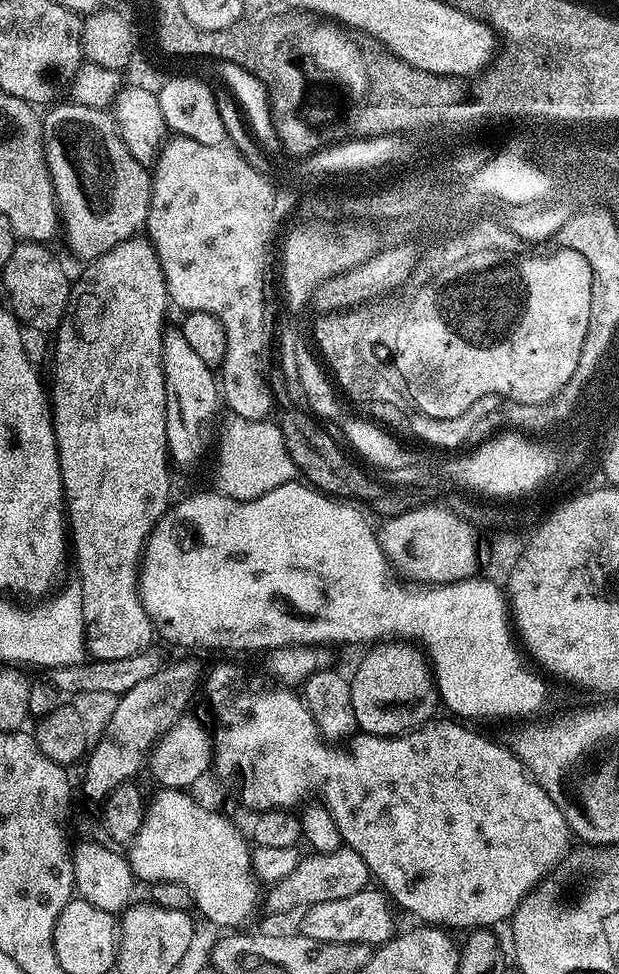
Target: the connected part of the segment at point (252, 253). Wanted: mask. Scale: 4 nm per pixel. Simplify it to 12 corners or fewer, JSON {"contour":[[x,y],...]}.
{"contour":[[165,139],[146,236],[184,314],[226,330],[218,388],[267,420],[272,192],[228,147]]}

